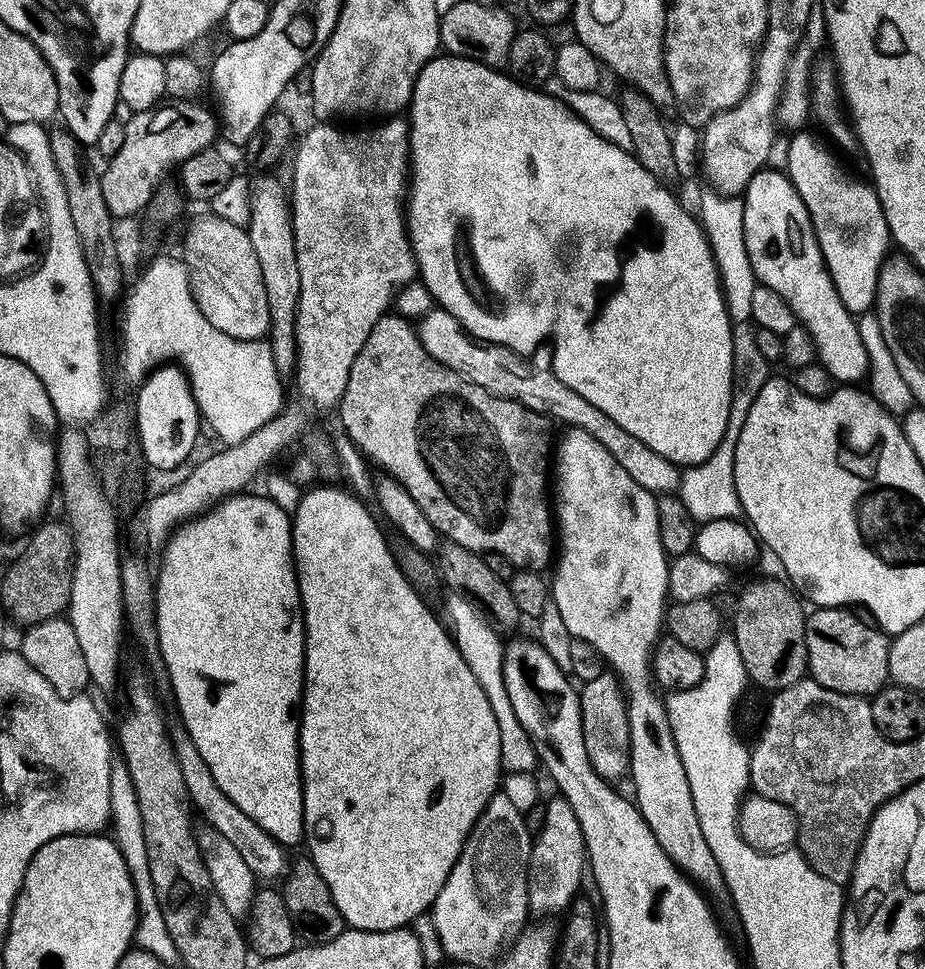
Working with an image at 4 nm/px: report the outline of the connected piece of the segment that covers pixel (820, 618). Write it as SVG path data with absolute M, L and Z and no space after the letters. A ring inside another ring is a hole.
M813 607L804 618L807 675L838 694L871 698L889 683L889 637L867 619L859 620L847 607Z

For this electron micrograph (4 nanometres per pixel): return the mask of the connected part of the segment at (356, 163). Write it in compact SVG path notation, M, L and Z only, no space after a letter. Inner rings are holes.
M388 118L373 124L373 128L335 128L332 122L313 123L292 160L290 207L300 287L294 377L301 402L320 412L333 411L339 405L350 378L350 366L354 366L362 342L370 338L374 322L389 311L401 286L418 276L406 223L406 189L410 184L408 122Z

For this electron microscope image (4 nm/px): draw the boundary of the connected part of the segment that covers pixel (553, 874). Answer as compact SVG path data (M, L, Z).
M560 795L545 803L542 826L533 839L528 855L527 900L528 909L537 917L546 918L560 910L565 911L577 897L582 876L586 874L587 852L582 838L581 826L574 818L574 810Z

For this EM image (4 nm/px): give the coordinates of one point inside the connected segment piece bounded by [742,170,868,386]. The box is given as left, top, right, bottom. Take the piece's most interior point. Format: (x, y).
(783, 249)

